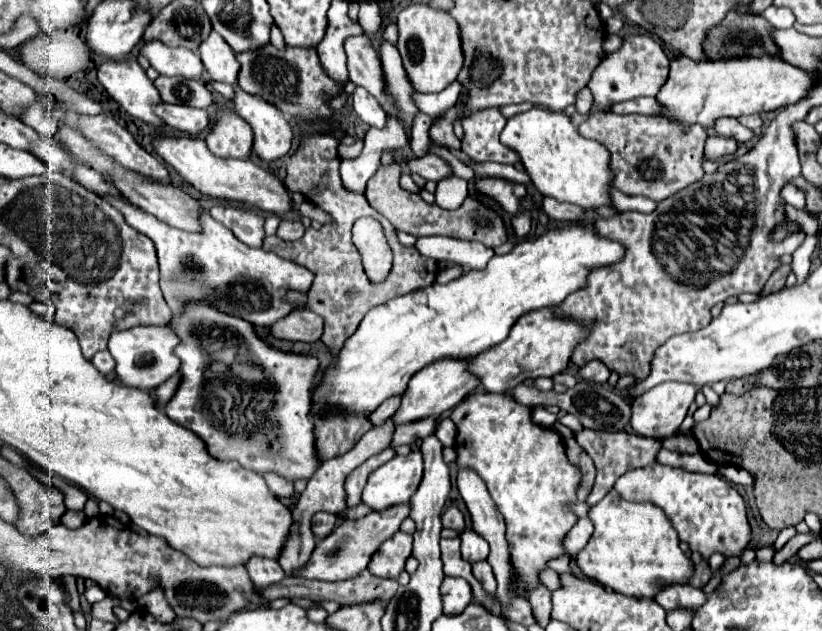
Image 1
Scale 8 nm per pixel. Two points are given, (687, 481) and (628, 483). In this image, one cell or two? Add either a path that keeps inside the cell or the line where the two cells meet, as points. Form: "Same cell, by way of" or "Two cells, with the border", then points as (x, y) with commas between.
Same cell, by way of (657, 487)

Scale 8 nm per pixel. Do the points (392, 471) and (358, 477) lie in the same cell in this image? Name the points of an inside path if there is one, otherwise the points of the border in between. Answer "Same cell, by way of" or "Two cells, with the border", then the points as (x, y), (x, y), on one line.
Two cells, with the border (362, 503), (362, 491), (366, 486), (368, 477), (371, 475), (371, 472), (374, 472), (383, 464), (389, 462), (389, 460), (392, 460), (396, 455)

